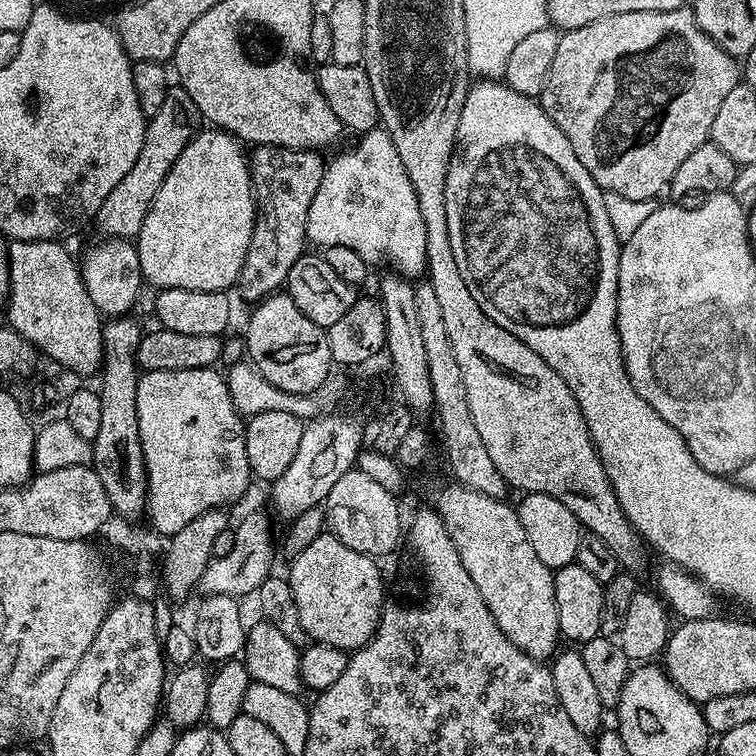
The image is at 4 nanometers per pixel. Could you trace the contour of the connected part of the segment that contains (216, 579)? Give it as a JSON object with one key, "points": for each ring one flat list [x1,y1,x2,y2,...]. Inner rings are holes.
{"points":[[252,512,249,516,244,516,240,520,240,525,234,528,236,537,234,538,234,547,226,554,213,556,212,561,206,566,206,570,200,579,199,591,205,597,212,595,230,595,235,598,242,596,251,597,266,582,266,578,273,575,272,568,272,524,260,512]]}

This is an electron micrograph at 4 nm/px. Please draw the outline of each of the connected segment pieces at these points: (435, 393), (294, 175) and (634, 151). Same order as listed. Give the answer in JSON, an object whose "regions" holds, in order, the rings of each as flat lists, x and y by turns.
{"regions":[[[420,282,415,285,415,289,418,315,422,321,422,339,426,349,426,366,430,366,434,417,436,416,437,422,440,423,440,440,444,443,444,456,448,459,449,470,452,471,451,479,470,490,478,490,478,494,503,500,509,495,510,489,502,474,498,474,482,437,474,427,470,402,466,402,466,382,462,382,462,369,458,367,458,358,454,358,454,346,450,346,450,337,446,335,446,325,438,297,434,295,434,286]],[[269,144,253,147,250,152,250,167,252,170,252,191,256,193,256,225,254,234,250,238,248,253,240,271,238,289,251,302,259,302,265,296,279,293,288,283,288,275,298,262,298,258,305,255,304,244,308,239,308,215,310,202,314,202,314,194,318,194,318,186,322,186,322,178,326,167,321,153,316,150,302,148,279,148]],[[685,6,678,10,634,10,634,14,610,14,606,18,598,18,598,22,590,22,590,26,578,26,578,30,564,32,558,42,558,50,554,53,554,63,550,66,550,74,546,78,546,86,540,91,538,103,543,108,554,126,566,134,570,146,574,146,574,154,578,154,578,162,586,166,590,178,604,192,622,194,622,198,642,198,656,200,659,192,669,187,682,162,698,146,709,143,714,117,726,99,726,94,741,83,742,68,737,57,722,50,698,26,696,13,691,7]]]}

